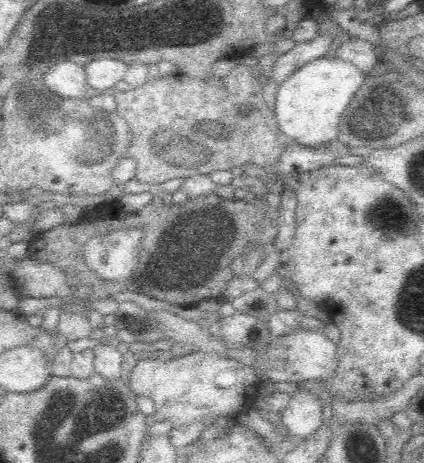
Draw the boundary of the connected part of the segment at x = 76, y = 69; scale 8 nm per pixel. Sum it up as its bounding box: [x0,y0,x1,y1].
[44,62,86,98]

